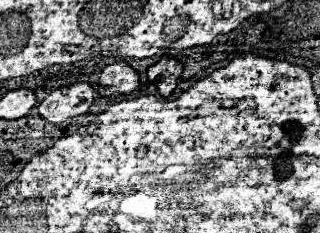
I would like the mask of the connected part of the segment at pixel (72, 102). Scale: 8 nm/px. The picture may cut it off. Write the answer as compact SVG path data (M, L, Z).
M73 83L49 93L37 107L37 113L49 123L63 123L81 113L87 113L93 99L95 89L89 83Z

